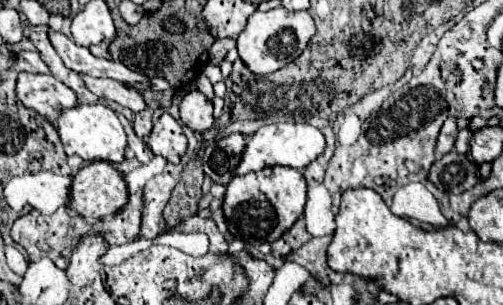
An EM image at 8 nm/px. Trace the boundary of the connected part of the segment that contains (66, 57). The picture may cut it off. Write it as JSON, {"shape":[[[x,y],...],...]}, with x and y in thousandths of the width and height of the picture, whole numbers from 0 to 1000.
{"shape":[[[97,95],[97,128],[105,141],[105,154],[113,161],[113,174],[121,180],[125,207],[161,239],[161,246],[181,246],[181,252],[217,252],[229,266],[241,266],[249,279],[264,279],[264,272],[296,272],[300,252],[272,239],[264,226],[256,226],[252,213],[245,213],[241,200],[225,200],[225,193],[201,193],[189,187],[173,154],[153,148],[141,121],[129,121],[117,102]]]}

